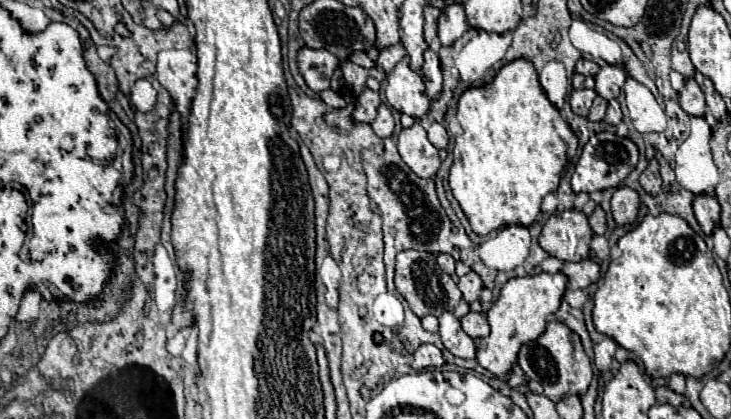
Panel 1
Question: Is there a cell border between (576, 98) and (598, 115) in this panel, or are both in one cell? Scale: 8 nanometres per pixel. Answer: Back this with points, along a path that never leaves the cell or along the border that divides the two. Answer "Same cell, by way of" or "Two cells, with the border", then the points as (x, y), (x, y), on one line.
Two cells, with the border (587, 118), (587, 116), (590, 114), (592, 103), (594, 102), (594, 99), (597, 97), (597, 95)

